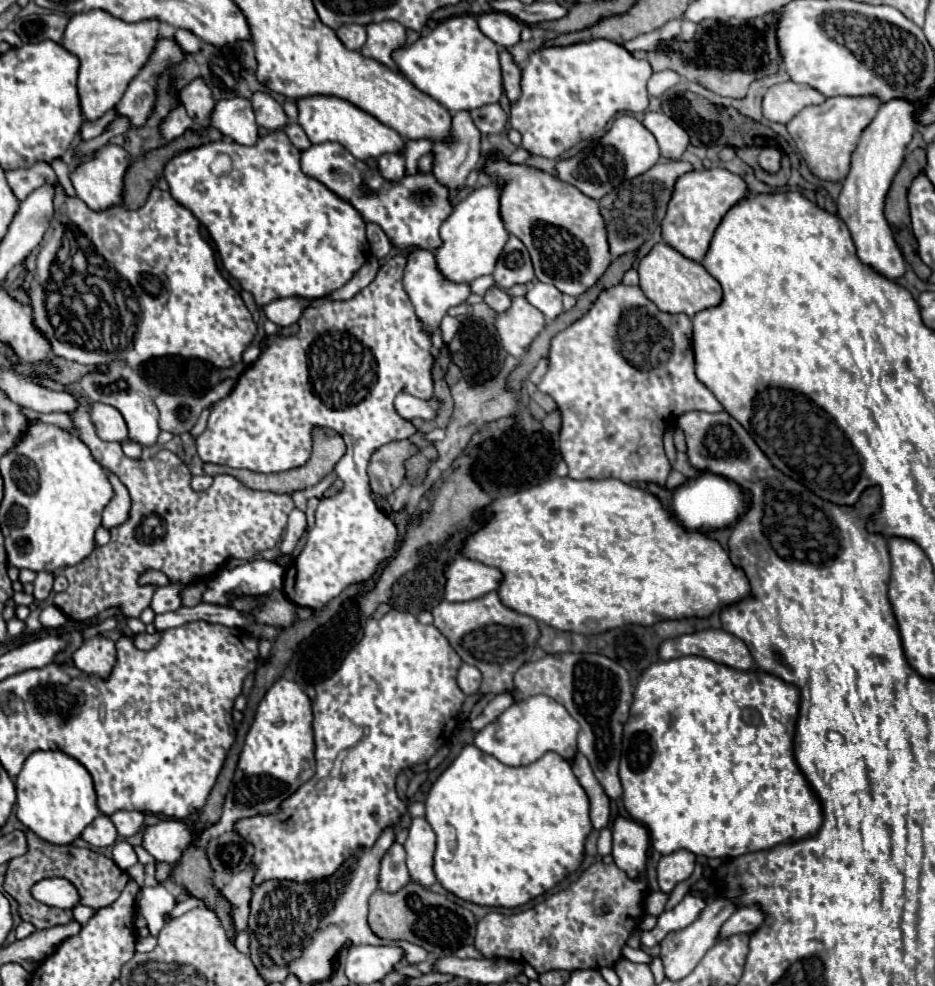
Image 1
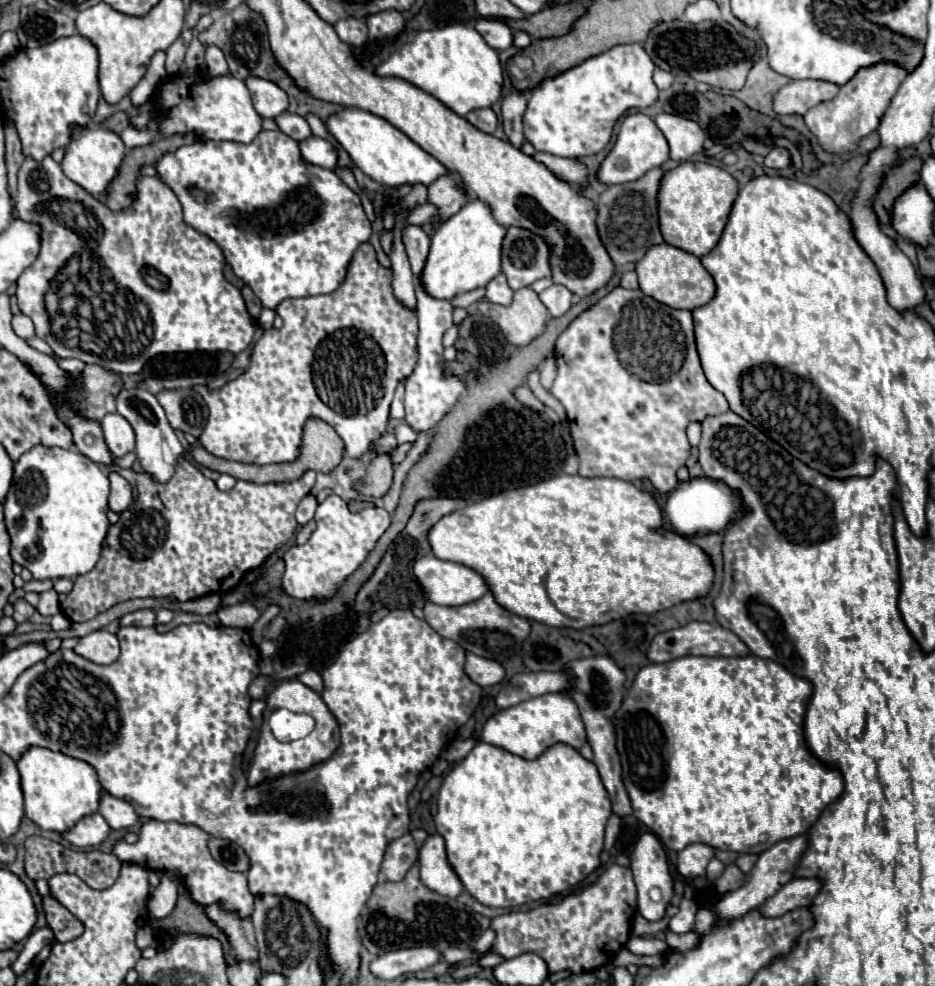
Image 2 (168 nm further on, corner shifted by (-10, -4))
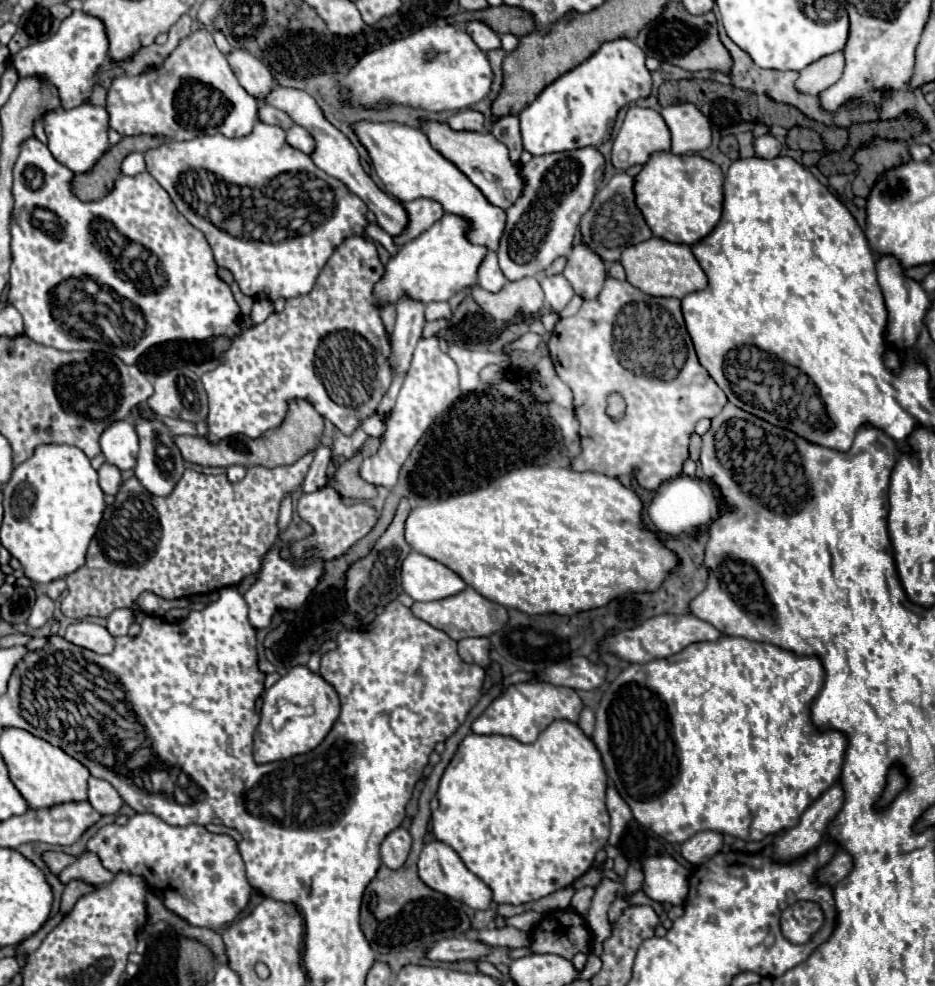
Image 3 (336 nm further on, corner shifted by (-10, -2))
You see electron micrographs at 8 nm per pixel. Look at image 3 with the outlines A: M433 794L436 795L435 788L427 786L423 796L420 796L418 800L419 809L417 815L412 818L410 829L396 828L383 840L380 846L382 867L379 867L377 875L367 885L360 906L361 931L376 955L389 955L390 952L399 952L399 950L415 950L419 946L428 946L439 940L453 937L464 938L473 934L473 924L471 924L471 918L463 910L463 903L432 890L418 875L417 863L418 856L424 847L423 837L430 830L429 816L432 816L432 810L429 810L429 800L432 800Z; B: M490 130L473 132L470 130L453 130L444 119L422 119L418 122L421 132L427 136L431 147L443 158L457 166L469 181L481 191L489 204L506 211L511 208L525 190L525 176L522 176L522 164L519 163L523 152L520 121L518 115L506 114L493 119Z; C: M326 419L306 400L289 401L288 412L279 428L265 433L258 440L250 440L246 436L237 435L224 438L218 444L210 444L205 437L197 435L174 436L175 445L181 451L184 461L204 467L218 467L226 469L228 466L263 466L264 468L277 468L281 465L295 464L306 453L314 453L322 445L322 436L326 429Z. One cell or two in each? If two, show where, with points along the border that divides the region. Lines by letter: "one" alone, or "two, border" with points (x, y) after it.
A: two, border (410, 829), (411, 847), (404, 864), (397, 869), (391, 869), (386, 866), (382, 867)
B: two, border (490, 129), (508, 149), (509, 157), (518, 163)
C: one

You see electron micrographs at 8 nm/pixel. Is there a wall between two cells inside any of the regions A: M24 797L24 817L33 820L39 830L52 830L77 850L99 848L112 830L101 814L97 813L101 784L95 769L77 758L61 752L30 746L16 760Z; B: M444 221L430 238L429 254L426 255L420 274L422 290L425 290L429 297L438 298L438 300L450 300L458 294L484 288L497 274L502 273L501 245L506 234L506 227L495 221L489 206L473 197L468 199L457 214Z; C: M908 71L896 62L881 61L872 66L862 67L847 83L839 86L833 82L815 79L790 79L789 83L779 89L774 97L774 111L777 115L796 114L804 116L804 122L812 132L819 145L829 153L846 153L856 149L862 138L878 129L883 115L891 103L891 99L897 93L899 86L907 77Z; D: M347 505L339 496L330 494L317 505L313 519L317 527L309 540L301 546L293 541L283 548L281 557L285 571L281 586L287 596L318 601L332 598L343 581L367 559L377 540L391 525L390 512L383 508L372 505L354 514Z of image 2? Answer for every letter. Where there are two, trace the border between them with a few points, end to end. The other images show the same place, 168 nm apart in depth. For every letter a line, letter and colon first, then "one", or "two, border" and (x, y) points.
A: two, border (96, 813), (85, 814), (60, 834)
B: one
C: two, border (840, 86), (831, 98), (813, 105), (804, 115)
D: one

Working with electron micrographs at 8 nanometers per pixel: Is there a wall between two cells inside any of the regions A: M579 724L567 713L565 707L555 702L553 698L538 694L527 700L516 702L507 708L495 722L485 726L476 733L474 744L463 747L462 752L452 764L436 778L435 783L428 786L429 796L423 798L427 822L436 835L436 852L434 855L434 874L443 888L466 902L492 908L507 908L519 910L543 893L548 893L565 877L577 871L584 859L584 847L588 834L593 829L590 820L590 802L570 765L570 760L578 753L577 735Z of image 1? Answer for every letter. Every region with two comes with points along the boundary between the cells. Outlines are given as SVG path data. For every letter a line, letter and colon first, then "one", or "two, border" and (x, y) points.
A: two, border (473, 744), (506, 765), (528, 765), (548, 752), (555, 752), (569, 761)

